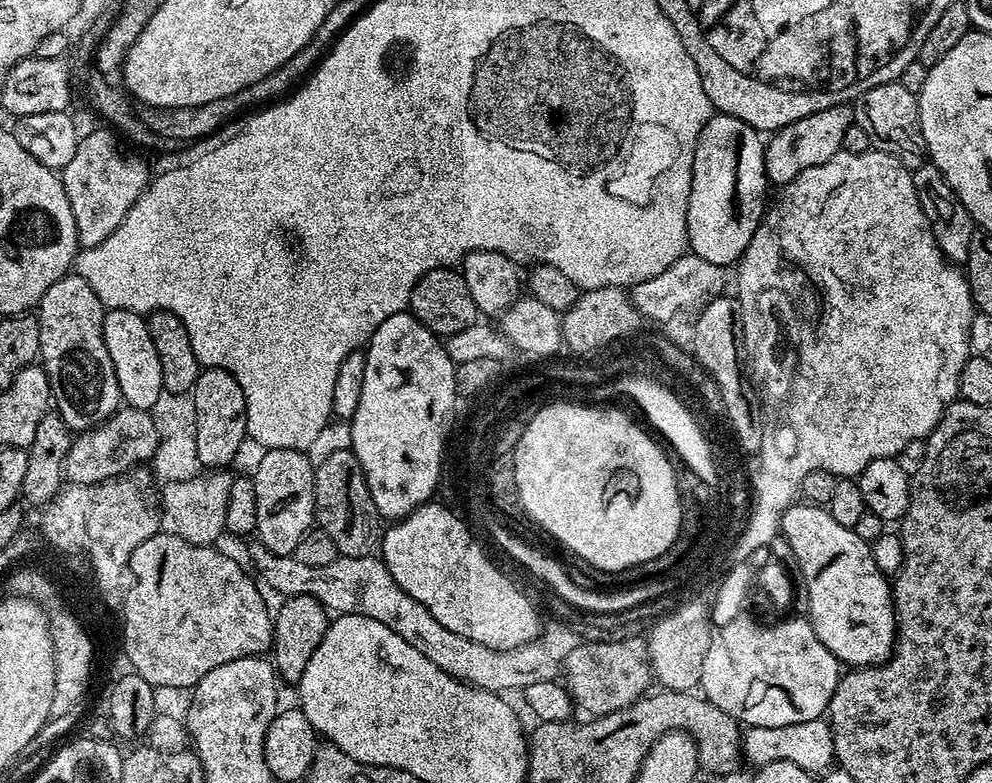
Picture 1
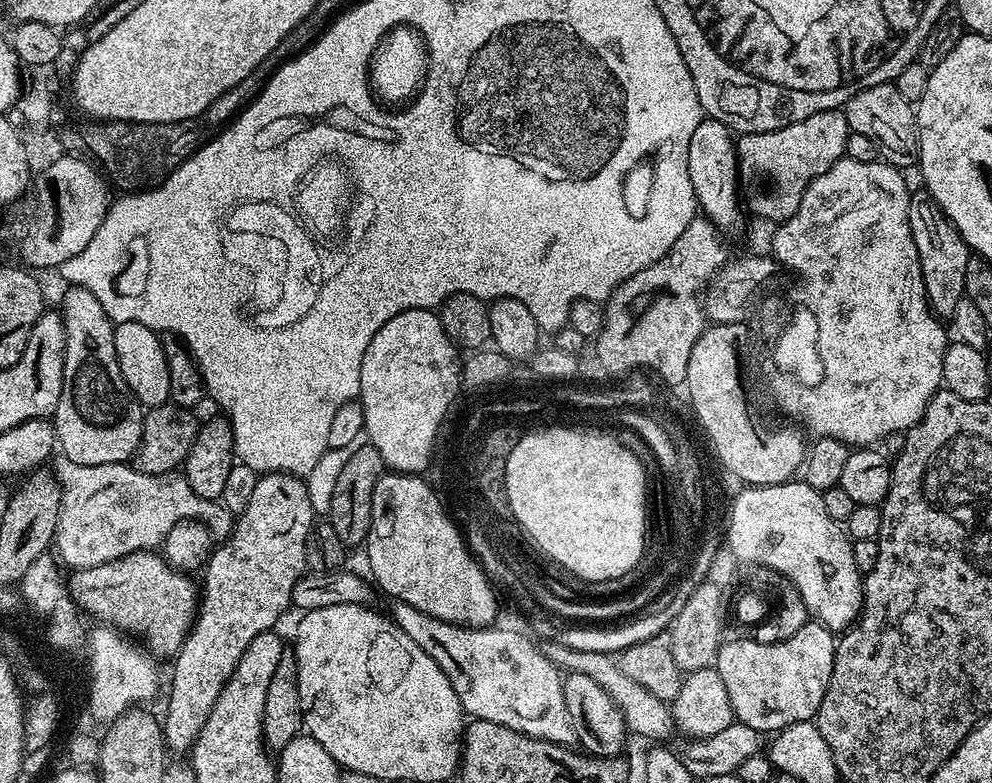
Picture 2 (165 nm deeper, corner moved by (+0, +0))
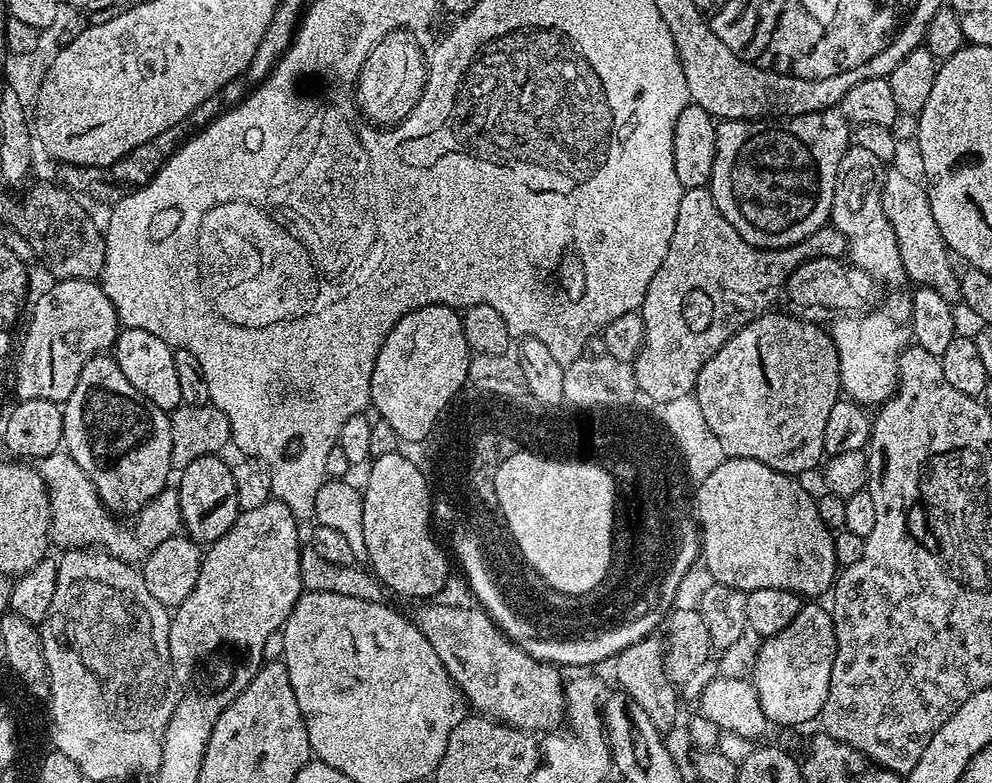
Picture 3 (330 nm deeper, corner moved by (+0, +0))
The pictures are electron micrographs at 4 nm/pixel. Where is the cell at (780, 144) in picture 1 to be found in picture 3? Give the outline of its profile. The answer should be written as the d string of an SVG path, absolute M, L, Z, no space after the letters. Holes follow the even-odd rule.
M836 108L801 116L758 120L721 120L716 125L716 153L710 187L718 210L756 248L785 248L829 223L838 162L850 146L850 125Z

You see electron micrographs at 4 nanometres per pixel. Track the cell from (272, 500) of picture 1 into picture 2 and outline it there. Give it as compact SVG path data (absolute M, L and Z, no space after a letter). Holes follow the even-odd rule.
M265 472L254 486L254 495L246 510L235 517L232 533L209 556L202 569L202 591L198 596L196 621L182 646L175 654L172 664L172 689L168 692L168 709L162 712L164 742L169 753L187 753L198 738L222 686L234 674L234 666L242 658L246 646L258 638L258 634L271 632L277 627L280 615L293 607L294 586L306 572L306 538L314 523L314 513L310 506L310 494L299 476L285 472Z

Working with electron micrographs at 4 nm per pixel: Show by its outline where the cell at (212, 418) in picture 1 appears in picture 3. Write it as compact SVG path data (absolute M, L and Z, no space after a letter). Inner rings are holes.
M219 455L194 458L194 462L190 462L190 466L186 466L179 473L178 491L182 528L201 546L213 544L215 540L222 538L222 534L226 534L226 530L234 526L234 522L241 514L238 506L238 490L234 486L232 464L220 459L224 458Z

